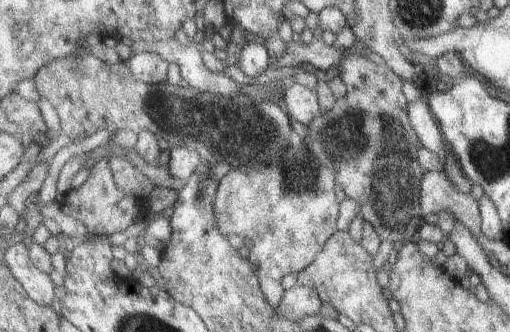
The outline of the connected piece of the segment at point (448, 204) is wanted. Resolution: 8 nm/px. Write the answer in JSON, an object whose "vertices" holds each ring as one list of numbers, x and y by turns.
{"vertices":[[426,171,420,187,423,215,452,212,476,237,482,234,479,201,472,193,459,191,445,172]]}

